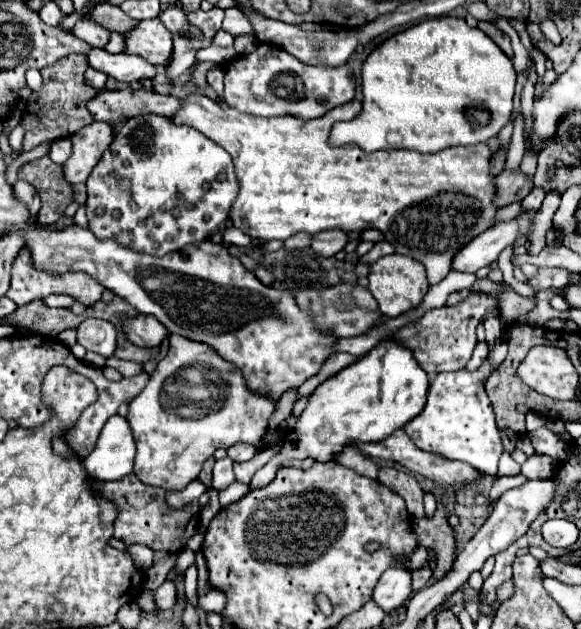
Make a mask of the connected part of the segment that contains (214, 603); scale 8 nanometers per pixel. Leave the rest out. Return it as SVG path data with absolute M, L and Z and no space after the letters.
M210 589L204 597L198 599L198 605L204 609L204 611L216 611L216 613L222 613L224 607L226 607L226 595L218 589Z

